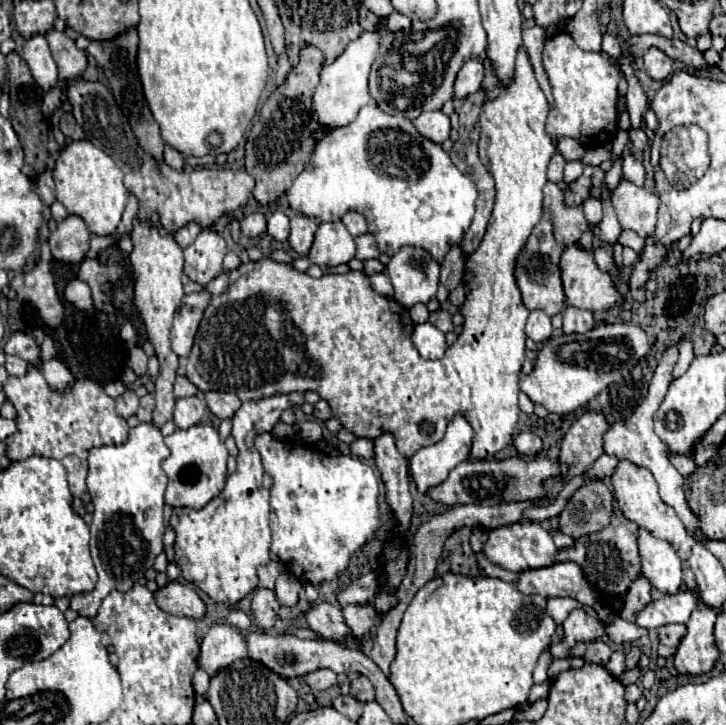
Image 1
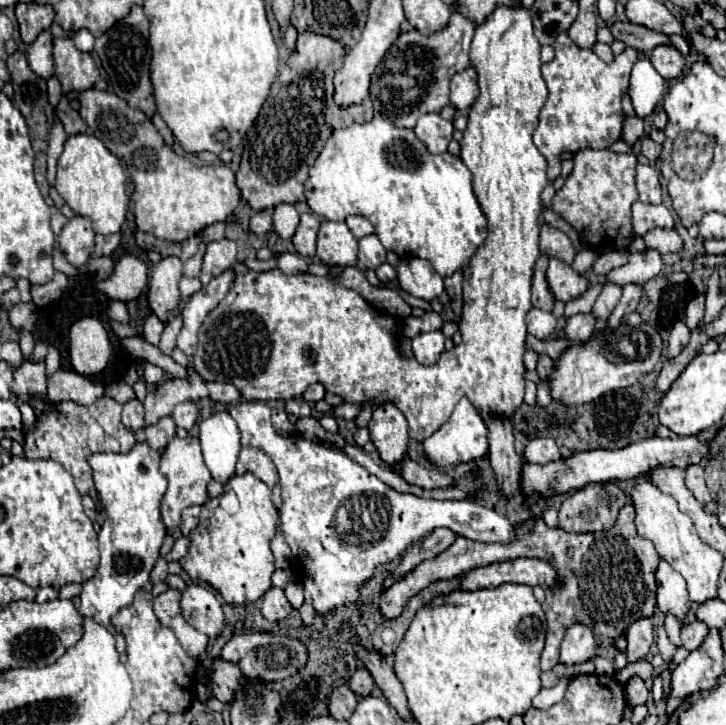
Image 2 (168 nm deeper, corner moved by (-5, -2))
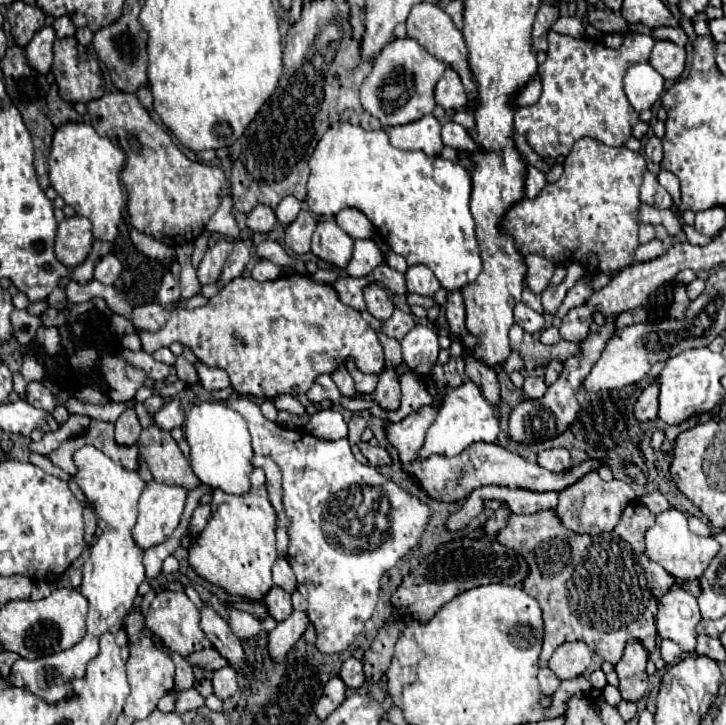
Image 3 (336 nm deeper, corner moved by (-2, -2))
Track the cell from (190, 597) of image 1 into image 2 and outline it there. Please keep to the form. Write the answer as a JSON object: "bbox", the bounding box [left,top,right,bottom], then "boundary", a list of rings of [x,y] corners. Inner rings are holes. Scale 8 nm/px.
{"bbox":[181,585,223,637],"boundary":[[[187,585],[185,591],[181,591],[181,613],[189,625],[193,625],[197,631],[205,633],[207,637],[221,635],[223,627],[223,611],[221,603],[215,599],[211,591],[207,591],[201,585]]]}

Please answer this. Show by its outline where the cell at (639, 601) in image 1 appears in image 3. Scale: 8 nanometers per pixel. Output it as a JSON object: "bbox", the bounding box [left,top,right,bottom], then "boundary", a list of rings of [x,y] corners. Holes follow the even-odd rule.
{"bbox":[616,641,648,701],"boundary":[[[630,641],[624,649],[622,661],[616,665],[616,675],[620,679],[618,691],[626,701],[640,701],[648,687],[646,675],[648,655],[638,641]]]}

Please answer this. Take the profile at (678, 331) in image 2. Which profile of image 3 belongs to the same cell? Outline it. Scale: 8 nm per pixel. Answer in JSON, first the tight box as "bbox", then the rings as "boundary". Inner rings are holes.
{"bbox":[670,283,690,319],"boundary":[[[676,283],[676,287],[674,287],[674,301],[672,301],[672,305],[670,305],[670,317],[672,317],[672,319],[682,319],[688,303],[690,303],[690,299],[688,299],[688,295],[686,295],[684,283]]]}

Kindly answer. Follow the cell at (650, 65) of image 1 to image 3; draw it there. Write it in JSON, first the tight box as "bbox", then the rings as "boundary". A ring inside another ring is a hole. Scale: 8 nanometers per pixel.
{"bbox":[650,41,686,79],"boundary":[[[656,41],[650,53],[650,65],[664,77],[664,79],[678,79],[684,71],[686,51],[684,47],[674,45],[672,41]]]}

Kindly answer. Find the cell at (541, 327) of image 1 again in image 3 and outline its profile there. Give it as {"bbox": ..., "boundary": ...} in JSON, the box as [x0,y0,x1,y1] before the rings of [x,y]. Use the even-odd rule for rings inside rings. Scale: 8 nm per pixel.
{"bbox":[514,303,544,333],"boundary":[[[516,303],[514,305],[514,321],[528,333],[536,333],[544,329],[544,317],[536,311],[532,311],[528,305],[524,303]]]}

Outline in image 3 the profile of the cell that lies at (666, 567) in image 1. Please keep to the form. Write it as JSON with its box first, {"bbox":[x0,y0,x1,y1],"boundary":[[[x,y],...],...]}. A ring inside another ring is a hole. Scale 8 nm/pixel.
{"bbox":[656,585,702,653],"boundary":[[[680,585],[672,587],[658,603],[656,627],[662,639],[674,641],[684,653],[696,649],[696,625],[702,621],[696,597]]]}

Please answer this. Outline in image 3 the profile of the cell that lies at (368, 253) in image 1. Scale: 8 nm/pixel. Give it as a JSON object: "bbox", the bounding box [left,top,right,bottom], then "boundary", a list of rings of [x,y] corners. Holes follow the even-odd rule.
{"bbox":[346,239,384,277],"boundary":[[[360,239],[354,241],[354,255],[346,267],[346,273],[350,277],[366,277],[384,263],[380,247],[372,239]]]}

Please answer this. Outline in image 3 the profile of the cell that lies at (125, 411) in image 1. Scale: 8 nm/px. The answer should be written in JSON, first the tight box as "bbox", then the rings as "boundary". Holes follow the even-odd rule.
{"bbox":[114,409,142,445],"boundary":[[[126,409],[114,425],[116,425],[116,443],[118,445],[134,445],[138,441],[142,427],[138,423],[134,409]]]}

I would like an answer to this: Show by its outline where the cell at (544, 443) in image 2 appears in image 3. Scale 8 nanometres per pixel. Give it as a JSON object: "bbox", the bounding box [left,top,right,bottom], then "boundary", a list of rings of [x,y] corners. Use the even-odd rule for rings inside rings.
{"bbox":[538,449,572,473],"boundary":[[[546,449],[538,455],[538,465],[552,473],[566,473],[572,467],[572,457],[568,449]]]}

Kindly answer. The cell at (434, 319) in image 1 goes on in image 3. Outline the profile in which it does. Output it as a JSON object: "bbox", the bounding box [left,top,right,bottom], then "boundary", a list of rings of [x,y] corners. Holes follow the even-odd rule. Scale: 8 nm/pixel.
{"bbox":[382,309,414,341],"boundary":[[[394,309],[392,317],[382,323],[382,333],[400,341],[412,327],[414,327],[414,317],[410,313],[406,313],[406,311]]]}

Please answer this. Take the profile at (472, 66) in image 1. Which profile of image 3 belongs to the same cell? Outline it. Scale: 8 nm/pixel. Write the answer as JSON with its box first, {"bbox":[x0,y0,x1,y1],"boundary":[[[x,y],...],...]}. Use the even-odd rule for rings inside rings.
{"bbox":[434,69,468,109],"boundary":[[[446,69],[442,79],[436,83],[434,99],[444,109],[464,109],[468,105],[466,89],[454,69]]]}

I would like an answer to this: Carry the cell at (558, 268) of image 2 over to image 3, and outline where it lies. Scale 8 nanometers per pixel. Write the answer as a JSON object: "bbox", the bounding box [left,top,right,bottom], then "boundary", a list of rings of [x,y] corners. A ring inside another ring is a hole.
{"bbox":[524,255,554,295],"boundary":[[[524,255],[524,263],[526,263],[526,277],[524,277],[524,285],[540,295],[546,285],[548,285],[548,279],[552,277],[554,273],[554,265],[550,261],[546,261],[544,257],[540,255]]]}

